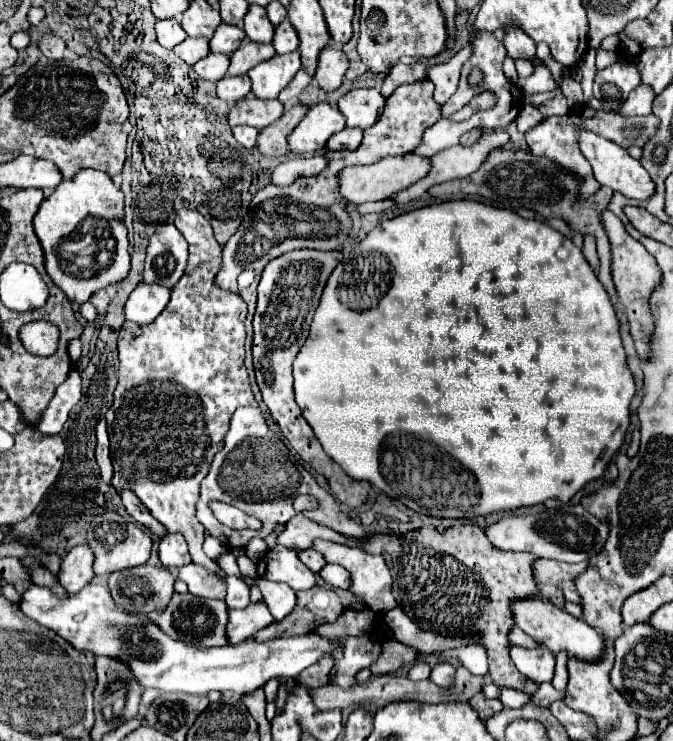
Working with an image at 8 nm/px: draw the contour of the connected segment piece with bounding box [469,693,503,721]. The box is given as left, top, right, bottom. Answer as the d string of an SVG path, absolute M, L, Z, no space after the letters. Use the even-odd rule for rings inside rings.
M477 693L473 699L469 699L469 703L473 705L473 709L477 711L477 715L479 715L483 721L503 709L503 705L501 705L497 699L487 699L487 697L483 697L483 693Z

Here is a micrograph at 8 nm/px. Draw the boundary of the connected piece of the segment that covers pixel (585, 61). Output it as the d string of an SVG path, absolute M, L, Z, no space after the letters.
M589 47L579 63L582 73L581 89L583 89L583 95L585 95L585 103L587 103L589 107L593 107L593 109L601 109L601 111L609 111L607 107L601 105L601 101L597 101L597 99L593 97L592 86L597 71L595 66L596 51L595 48Z

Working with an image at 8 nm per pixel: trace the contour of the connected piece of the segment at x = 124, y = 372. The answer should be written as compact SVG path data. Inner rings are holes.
M183 209L183 211L177 213L175 227L179 229L179 233L189 243L189 263L187 263L187 269L185 269L183 277L179 279L179 283L171 289L171 301L169 301L169 305L155 319L155 323L151 323L151 325L135 325L135 323L125 321L125 325L119 331L119 359L121 359L119 373L117 373L119 375L119 385L115 389L115 403L109 409L109 413L107 413L107 431L109 431L109 439L111 439L111 455L113 455L113 467L115 467L113 487L117 491L123 491L123 489L135 491L135 495L143 501L143 505L151 511L151 515L157 521L161 521L167 527L169 533L181 533L187 539L193 563L201 563L201 565L205 565L205 567L209 567L209 569L213 569L213 571L217 571L221 575L221 569L217 567L217 563L213 559L209 559L201 551L205 527L201 527L201 523L195 517L195 503L199 499L199 483L207 475L209 463L213 461L213 455L223 447L223 439L225 439L225 433L229 431L229 419L231 419L231 415L241 405L257 405L257 401L253 397L253 391L251 391L251 385L249 385L247 369L243 365L243 359L245 359L245 349L243 349L243 343L245 343L245 325L243 325L243 321L245 321L245 315L247 315L247 305L245 305L245 301L239 295L229 295L227 291L221 291L219 287L213 287L213 279L215 279L217 271L221 269L221 249L223 247L213 239L209 221L201 213L197 213L197 211Z

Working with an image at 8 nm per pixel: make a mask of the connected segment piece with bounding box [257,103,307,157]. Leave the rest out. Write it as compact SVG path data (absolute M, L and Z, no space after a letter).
M299 103L289 105L285 115L281 115L281 119L277 119L277 123L271 123L269 127L265 127L259 133L259 139L257 139L259 153L265 157L285 155L289 151L287 137L297 127L297 123L305 117L305 113L307 113L307 109L303 105L299 105Z

